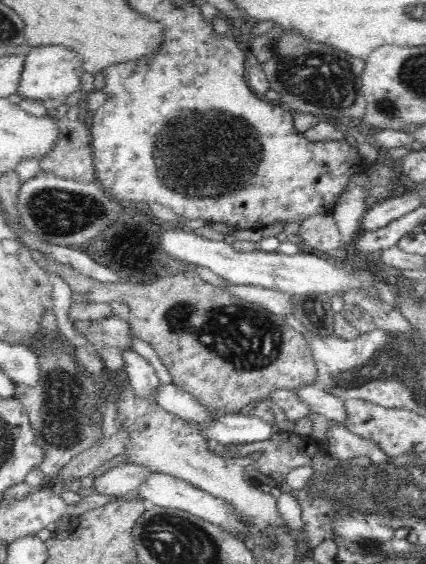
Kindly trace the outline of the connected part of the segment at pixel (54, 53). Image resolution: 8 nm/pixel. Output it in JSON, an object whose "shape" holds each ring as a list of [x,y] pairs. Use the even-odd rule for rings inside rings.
{"shape":[[[32,46],[26,56],[26,64],[22,72],[22,80],[18,86],[18,94],[23,98],[44,101],[52,99],[58,103],[64,102],[72,94],[78,92],[80,106],[87,96],[82,88],[82,74],[84,74],[84,59],[80,53],[64,46]]]}

